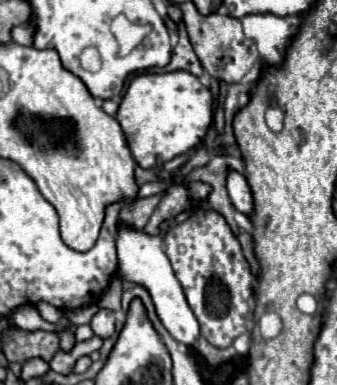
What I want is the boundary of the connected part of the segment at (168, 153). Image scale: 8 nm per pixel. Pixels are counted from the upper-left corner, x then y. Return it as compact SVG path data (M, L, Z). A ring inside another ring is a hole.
M190 72L140 74L130 82L116 120L122 126L134 160L142 168L154 168L174 156L186 154L202 142L212 122L212 102L214 96L210 88Z

